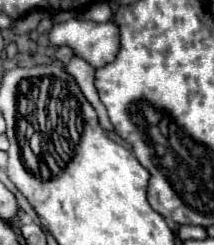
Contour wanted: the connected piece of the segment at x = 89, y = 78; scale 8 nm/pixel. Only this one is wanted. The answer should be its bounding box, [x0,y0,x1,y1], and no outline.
[65,58,113,131]

